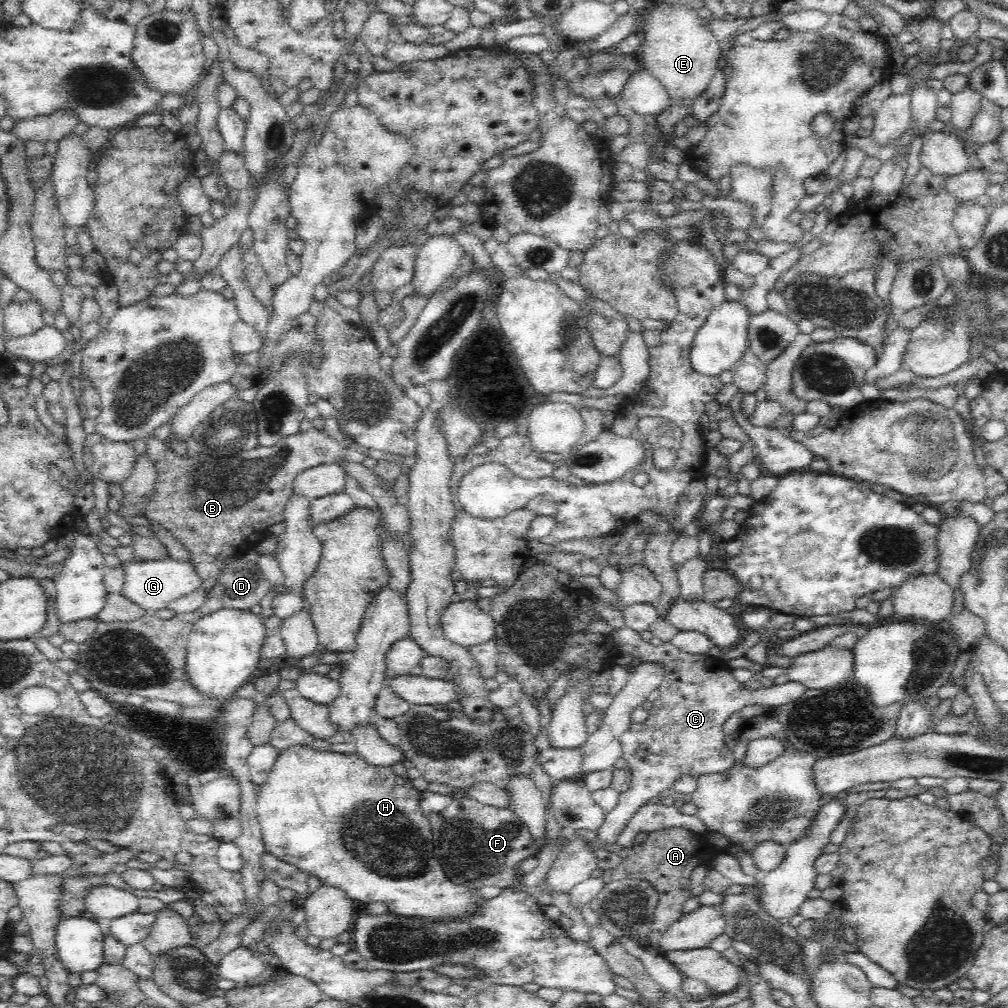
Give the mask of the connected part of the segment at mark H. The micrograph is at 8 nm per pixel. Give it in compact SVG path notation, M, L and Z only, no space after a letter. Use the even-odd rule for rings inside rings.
M306 746L288 748L279 754L273 770L270 771L266 782L257 792L257 821L266 850L276 858L294 865L306 874L314 874L321 884L333 886L344 892L358 906L365 907L371 903L380 902L388 906L387 912L400 916L413 916L424 920L458 920L462 916L474 916L474 911L485 901L478 896L477 890L471 890L464 885L452 883L446 876L440 861L433 856L433 834L427 815L420 808L421 793L412 785L409 778L401 777L392 771L391 767L378 767L367 764L356 754L339 754L329 750L313 750Z

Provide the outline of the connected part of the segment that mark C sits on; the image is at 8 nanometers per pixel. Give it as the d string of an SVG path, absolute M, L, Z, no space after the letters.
M627 627L615 629L608 638L612 638L614 646L621 653L631 654L642 663L660 663L666 676L658 688L660 698L653 702L646 721L643 724L631 723L630 728L620 736L622 755L628 764L631 783L628 790L619 793L618 804L605 816L602 826L597 830L596 841L588 841L594 852L614 844L636 810L666 788L673 788L680 776L688 774L697 777L721 773L736 764L733 753L726 747L725 735L722 733L722 724L731 714L752 704L776 708L801 698L807 690L804 684L787 680L770 688L749 690L736 682L729 667L716 668L712 664L706 664L709 658L707 654L686 653L671 643L653 646Z

